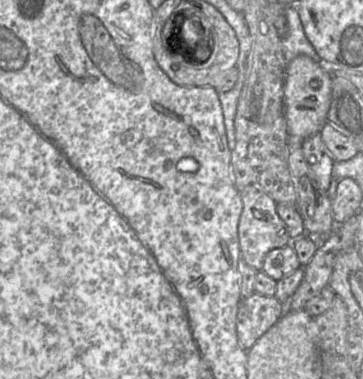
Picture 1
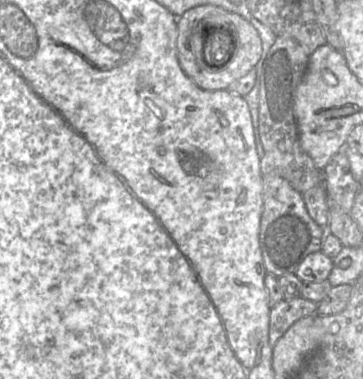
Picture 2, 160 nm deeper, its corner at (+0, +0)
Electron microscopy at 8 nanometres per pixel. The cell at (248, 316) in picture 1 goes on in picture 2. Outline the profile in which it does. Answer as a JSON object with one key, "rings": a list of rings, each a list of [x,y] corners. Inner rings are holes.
{"rings":[[[295,297],[283,299],[271,306],[269,342],[274,345],[299,319],[317,314],[318,303]]]}

